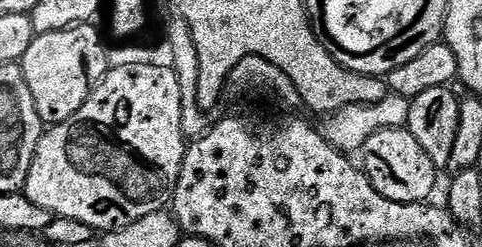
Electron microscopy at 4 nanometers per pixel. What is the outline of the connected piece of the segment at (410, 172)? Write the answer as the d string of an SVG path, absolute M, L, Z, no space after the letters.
M404 127L383 129L375 137L367 137L359 152L359 163L374 189L396 203L424 203L437 187L439 168Z

